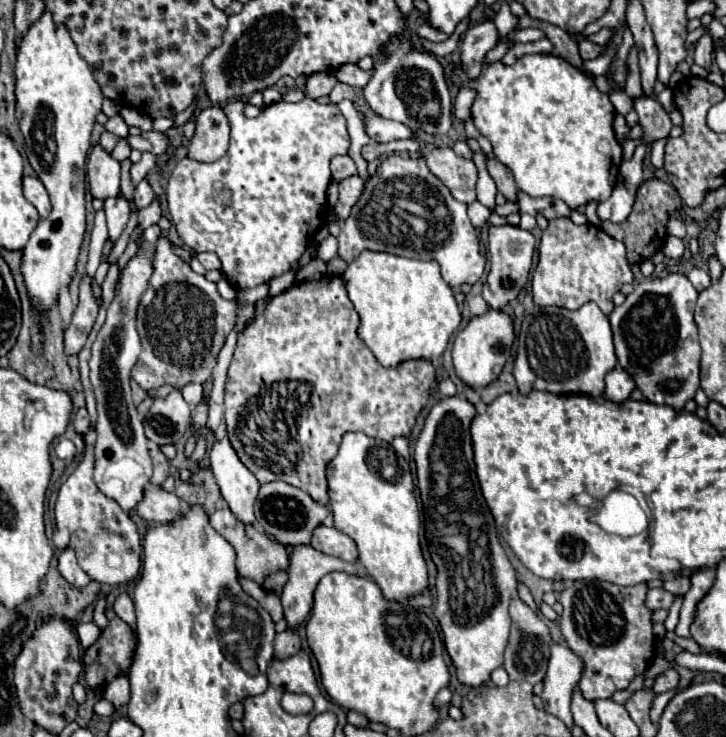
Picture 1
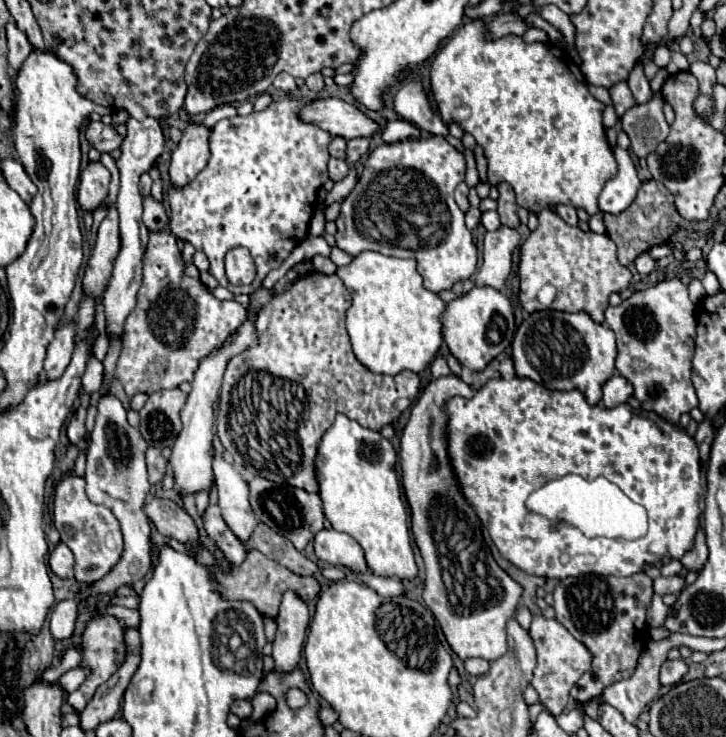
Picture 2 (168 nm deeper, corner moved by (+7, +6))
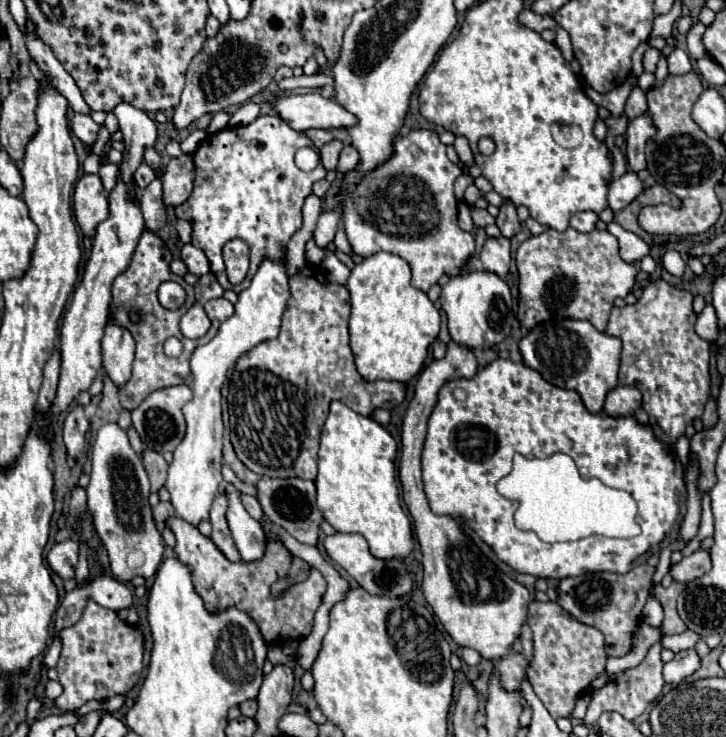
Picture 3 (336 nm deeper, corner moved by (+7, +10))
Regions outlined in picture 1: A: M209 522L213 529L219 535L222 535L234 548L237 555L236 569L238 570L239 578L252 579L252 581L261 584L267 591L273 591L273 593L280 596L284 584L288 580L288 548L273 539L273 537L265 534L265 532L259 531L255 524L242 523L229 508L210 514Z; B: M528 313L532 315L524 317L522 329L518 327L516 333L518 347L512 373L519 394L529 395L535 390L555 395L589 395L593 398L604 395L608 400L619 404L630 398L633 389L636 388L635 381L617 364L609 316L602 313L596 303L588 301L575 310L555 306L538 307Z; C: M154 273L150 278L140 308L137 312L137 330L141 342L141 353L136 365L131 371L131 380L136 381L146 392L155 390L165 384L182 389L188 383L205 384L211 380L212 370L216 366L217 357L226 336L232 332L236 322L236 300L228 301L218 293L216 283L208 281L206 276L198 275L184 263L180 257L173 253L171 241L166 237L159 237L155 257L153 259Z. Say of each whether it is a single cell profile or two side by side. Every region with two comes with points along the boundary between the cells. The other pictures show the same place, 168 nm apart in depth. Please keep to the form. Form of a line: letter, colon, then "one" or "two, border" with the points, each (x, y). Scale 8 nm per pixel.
A: two, border (286, 570), (277, 570), (272, 573), (263, 584)
B: two, border (617, 365), (604, 377), (604, 394)
C: one

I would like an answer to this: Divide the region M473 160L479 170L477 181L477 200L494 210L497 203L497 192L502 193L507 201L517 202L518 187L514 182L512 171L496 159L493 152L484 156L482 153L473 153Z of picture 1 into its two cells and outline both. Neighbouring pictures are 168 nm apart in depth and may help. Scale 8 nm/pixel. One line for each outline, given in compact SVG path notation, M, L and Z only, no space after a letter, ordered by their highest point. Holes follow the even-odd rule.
M473 153L473 160L476 167L479 170L478 181L477 181L477 200L487 207L488 210L494 210L497 203L495 203L495 198L497 195L497 187L490 177L485 166L485 156L482 153Z
M493 152L485 156L485 166L497 187L497 192L502 193L507 201L517 202L518 187L514 182L512 171L496 159Z

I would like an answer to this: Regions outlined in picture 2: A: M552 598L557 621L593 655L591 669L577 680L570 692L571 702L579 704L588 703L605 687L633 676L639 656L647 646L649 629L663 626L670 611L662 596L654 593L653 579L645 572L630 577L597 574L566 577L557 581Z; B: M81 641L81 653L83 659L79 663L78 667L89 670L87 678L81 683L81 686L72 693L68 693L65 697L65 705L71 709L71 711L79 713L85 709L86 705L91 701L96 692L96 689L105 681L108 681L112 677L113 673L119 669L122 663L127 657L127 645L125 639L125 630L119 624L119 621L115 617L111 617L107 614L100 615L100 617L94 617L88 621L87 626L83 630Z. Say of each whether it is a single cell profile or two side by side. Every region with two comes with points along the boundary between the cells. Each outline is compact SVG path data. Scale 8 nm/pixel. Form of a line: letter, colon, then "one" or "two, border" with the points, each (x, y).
A: two, border (654, 593), (651, 596), (650, 604), (645, 613), (646, 625), (649, 628)
B: one

